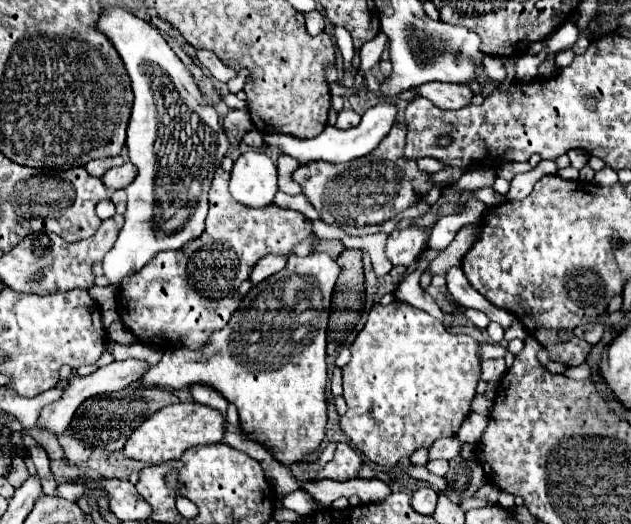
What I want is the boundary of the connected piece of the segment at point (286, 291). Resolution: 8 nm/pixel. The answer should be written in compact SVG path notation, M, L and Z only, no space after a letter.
M309 254L305 258L289 256L287 266L281 272L265 278L261 284L255 284L247 292L229 324L223 330L217 330L201 352L187 348L165 350L163 358L155 366L151 366L145 376L137 380L137 384L147 388L159 386L173 390L189 388L195 384L215 388L225 396L227 402L237 406L243 434L267 446L273 452L275 460L285 466L303 460L309 452L319 448L327 426L325 332L331 294L339 274L341 268L337 266L337 262L325 254Z

